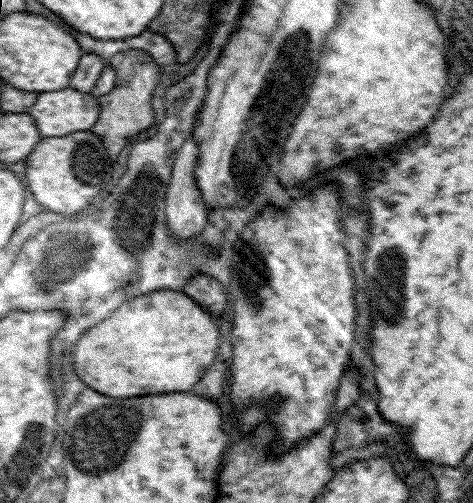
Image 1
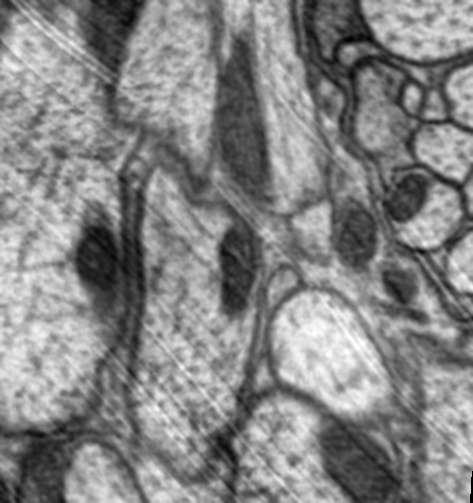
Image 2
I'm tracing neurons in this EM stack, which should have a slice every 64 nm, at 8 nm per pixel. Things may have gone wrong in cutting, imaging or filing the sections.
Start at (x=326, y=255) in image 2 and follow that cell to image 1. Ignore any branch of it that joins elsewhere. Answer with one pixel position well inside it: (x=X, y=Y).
(x=187, y=212)

